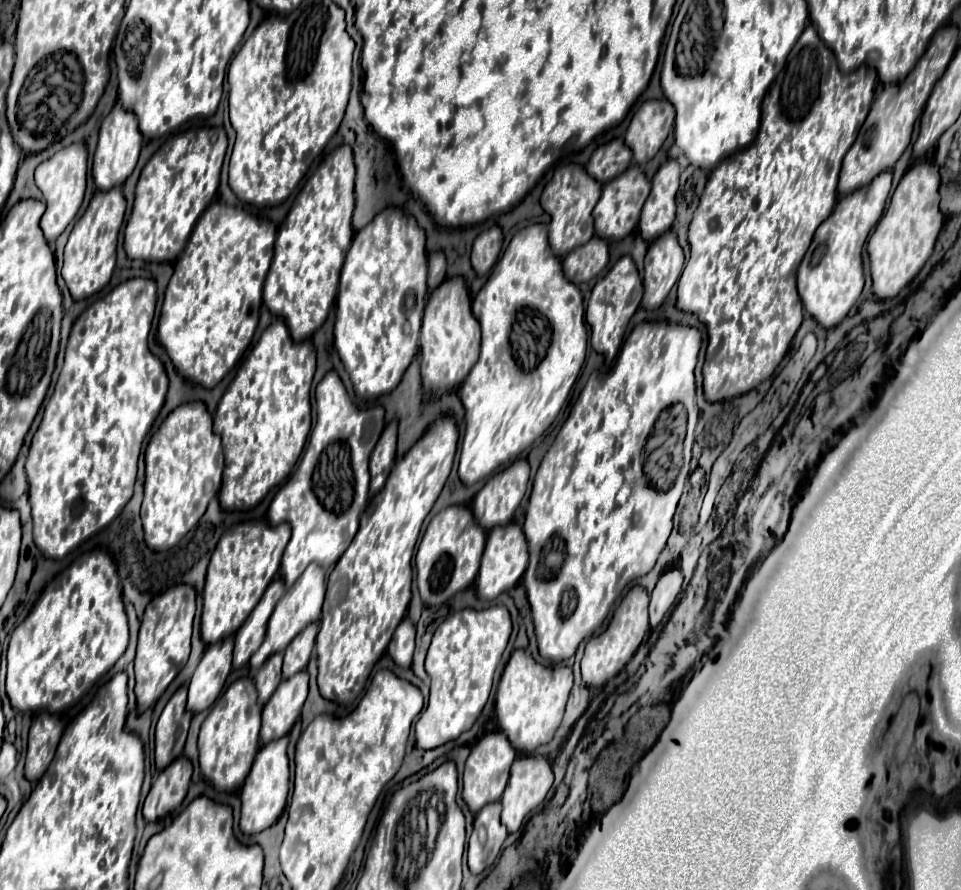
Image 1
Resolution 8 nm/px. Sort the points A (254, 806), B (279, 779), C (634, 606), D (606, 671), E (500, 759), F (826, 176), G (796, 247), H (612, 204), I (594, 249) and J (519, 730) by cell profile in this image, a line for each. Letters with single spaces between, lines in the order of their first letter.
A B
C D
E
F G
H
I
J

